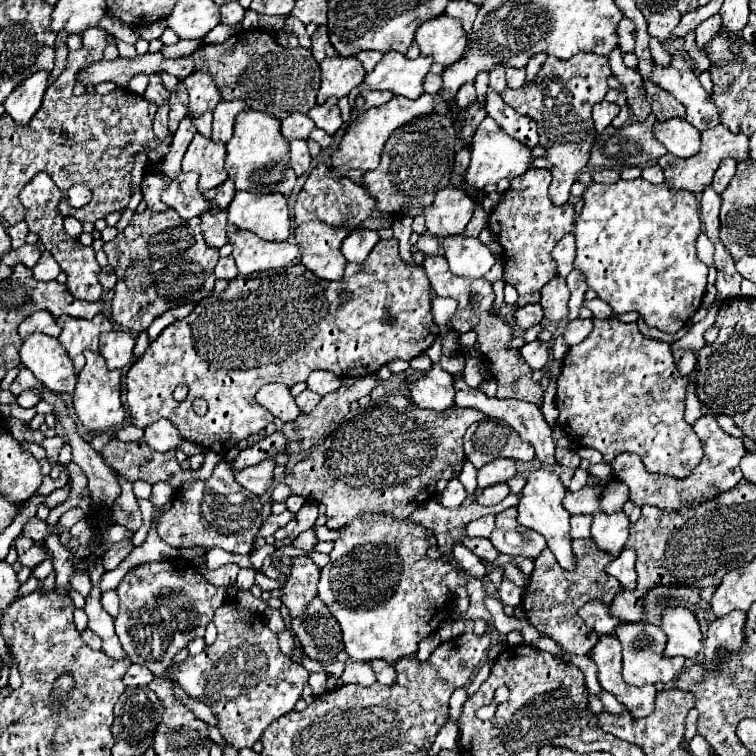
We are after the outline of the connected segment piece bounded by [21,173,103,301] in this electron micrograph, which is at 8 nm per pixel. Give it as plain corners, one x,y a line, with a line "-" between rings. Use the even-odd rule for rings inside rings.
41,173
33,177
33,183
25,185
25,189
21,191
21,203
25,205
25,223
29,227
31,233
37,233
41,243
45,245
45,249
49,249
51,255
55,255
57,263
61,265
61,269
67,273
67,289
75,299
81,301
99,301
101,297
101,283
99,283
99,263
95,259
95,251
93,247
85,247
79,239
73,239
65,233
63,229
63,217
57,215
57,203
61,201
61,191
59,187
53,183
53,179
49,179
49,175

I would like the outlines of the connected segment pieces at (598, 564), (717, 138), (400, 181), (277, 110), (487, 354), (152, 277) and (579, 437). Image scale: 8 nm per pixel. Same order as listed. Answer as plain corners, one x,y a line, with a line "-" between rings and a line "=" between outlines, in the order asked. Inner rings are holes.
575,539
573,541
573,551
575,551
575,557
577,557
577,569
575,571
561,569
555,555
547,547
541,551
541,555
535,559
535,569
533,569
531,579
529,579
529,585
525,587
521,607
523,607
529,623
539,633
555,639
569,653
587,655
595,647
597,635
593,635
593,629
589,629
581,621
577,611
585,603
589,603
593,599
599,599
605,583
609,581
609,575
605,573
605,565
609,561
613,561
619,553
601,551
593,543
593,539
=
717,125
715,129
709,129
709,131
701,133
701,151
695,157
679,159
679,157
667,153
657,163
663,167
663,171
665,171
665,183
669,185
671,191
703,193
711,185
713,175
715,175
721,159
725,159
725,157
735,157
737,161
747,161
749,159
747,143
749,143
749,137
745,137
745,135
733,135
727,127
=
419,115
401,125
389,137
379,167
365,173
365,189
375,195
377,209
393,215
421,215
423,207
433,203
437,185
439,189
449,185
451,169
455,163
455,141
457,133
449,115
=
247,29
223,41
221,45
203,45
193,53
197,69
209,69
225,101
243,99
251,109
277,119
291,113
307,113
315,105
319,91
319,63
305,47
281,47
269,31
=
441,255
427,257
423,263
423,269
431,281
431,287
439,297
451,297
457,301
457,311
451,317
451,327
457,333
467,333
467,331
477,333
477,351
483,359
489,361
489,371
497,381
497,399
521,399
521,401
541,405
543,389
537,381
531,379
531,373
533,373
531,367
525,363
519,351
509,349
509,341
515,333
513,325
509,325
503,317
491,313
493,301
495,301
493,285
487,279
465,279
465,277
453,275
447,267
447,259
=
145,209
143,213
135,213
127,229
119,231
117,237
103,245
103,251
109,257
109,265
117,275
115,295
111,303
111,319
131,333
145,331
153,319
163,315
167,309
185,305
185,303
197,303
199,299
205,299
213,293
215,285
215,265
219,261
219,251
209,247
201,235
199,227
201,219
181,219
177,211
169,209
163,213
153,213
151,209
=
595,319
593,321
593,331
587,335
585,341
581,341
579,345
571,347
563,359
563,369
561,369
561,375
557,379
557,395
555,395
555,403
557,403
557,409
559,409
559,419
557,419
557,425
559,429
573,441
573,443
579,443
581,447
595,447
601,455
603,455
603,461
605,463
613,463
613,459
621,453
635,453
641,457
643,465
647,471
651,473
661,473
661,475
673,475
677,479
683,479
687,477
693,467
697,467
697,463
701,461
701,455
703,455
703,447
701,447
701,441
697,439
693,427
689,423
685,423
683,419
683,413
685,413
685,391
687,391
687,383
689,383
689,377
681,377
679,375
679,367
673,359
673,353
671,353
671,347
669,343
661,343
661,341
653,341
645,335
639,333
637,329
637,323
619,323
617,319

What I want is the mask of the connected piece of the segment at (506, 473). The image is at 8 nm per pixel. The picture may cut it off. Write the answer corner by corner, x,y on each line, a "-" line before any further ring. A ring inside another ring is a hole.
495,459
495,461
491,461
479,469
479,475
477,475
479,483
477,485
481,489
485,489
493,483
509,481
511,477
515,477
515,473
517,473
517,465
513,459

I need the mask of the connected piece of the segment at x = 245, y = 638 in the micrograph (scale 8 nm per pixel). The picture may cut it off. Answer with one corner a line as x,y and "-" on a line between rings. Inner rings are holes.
227,601
217,609
213,622
219,631
215,643
207,645
203,653
187,657
183,663
171,663
167,675
177,681
187,695
211,707
219,719
219,731
231,747
251,749
261,741
269,723
289,713
301,699
309,671
285,657
279,651
277,633
265,625
261,615
243,609
237,601

